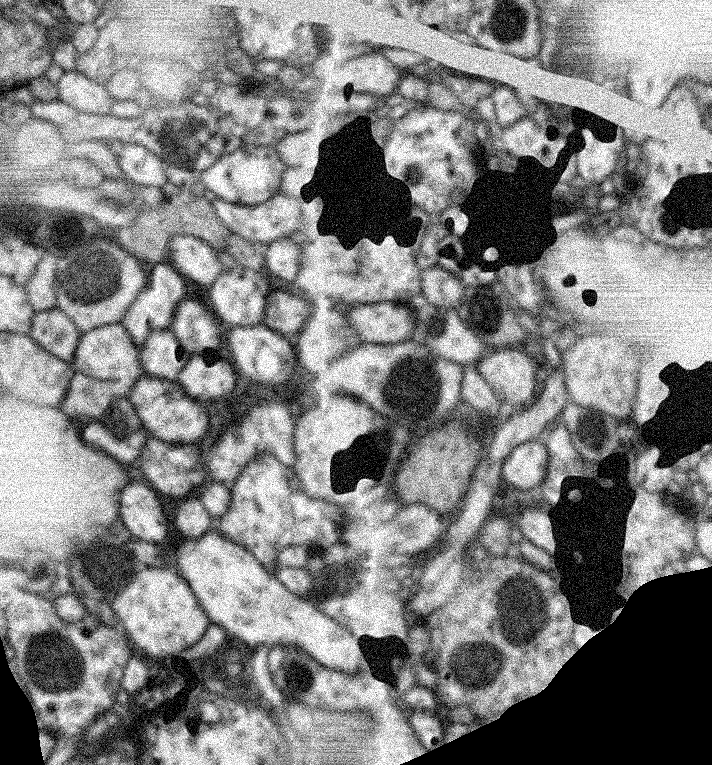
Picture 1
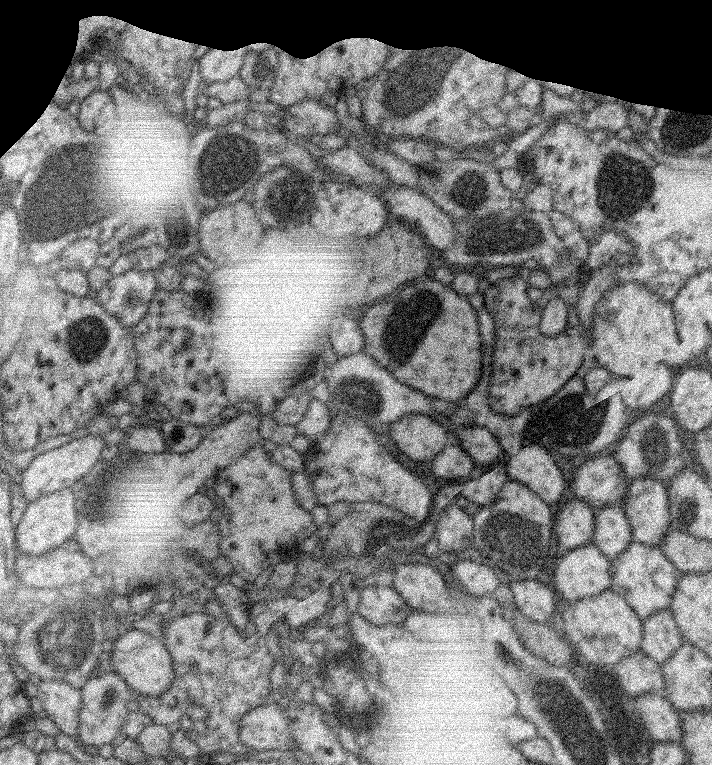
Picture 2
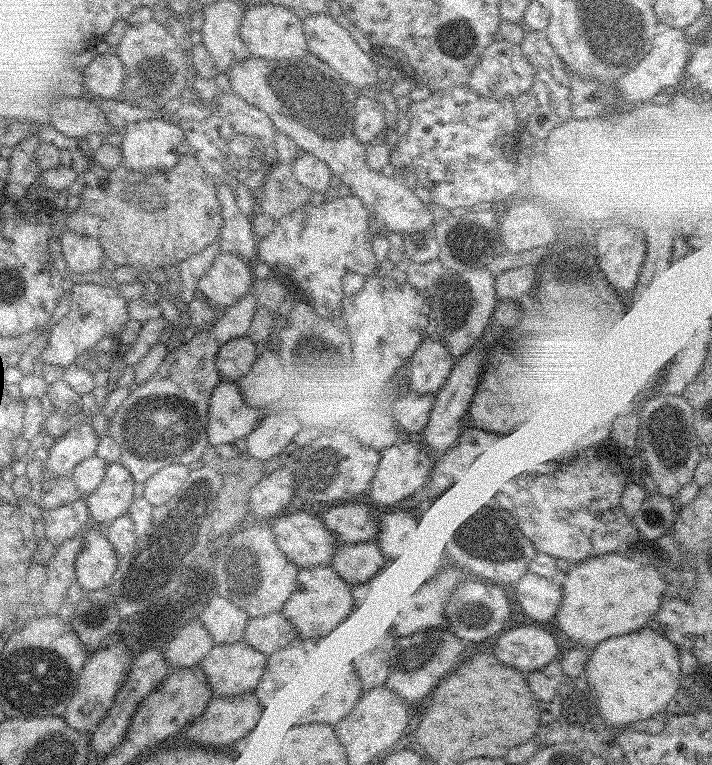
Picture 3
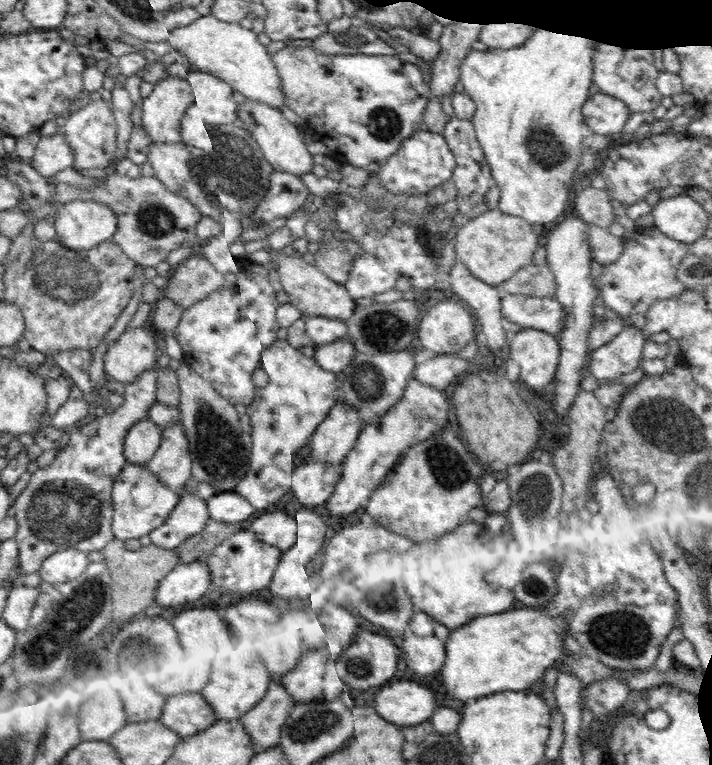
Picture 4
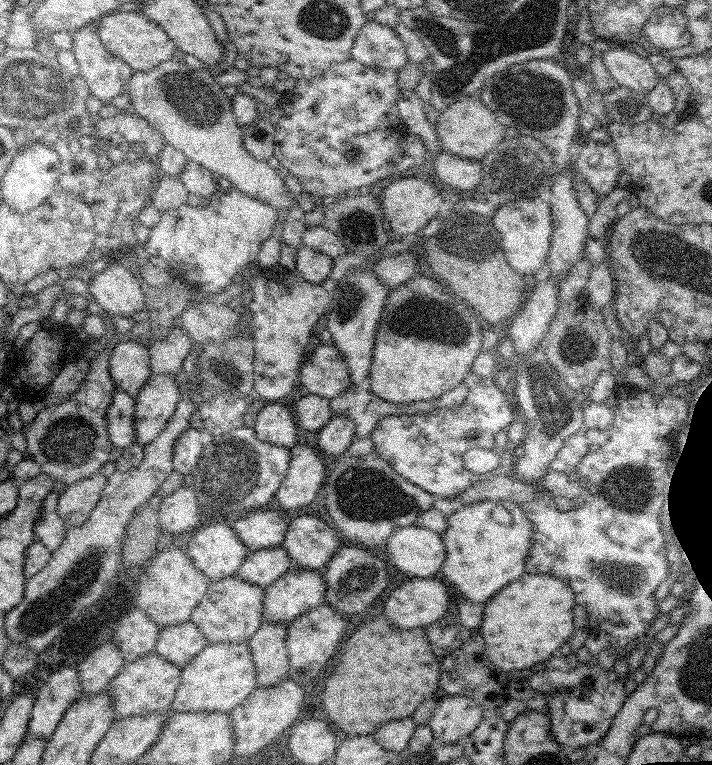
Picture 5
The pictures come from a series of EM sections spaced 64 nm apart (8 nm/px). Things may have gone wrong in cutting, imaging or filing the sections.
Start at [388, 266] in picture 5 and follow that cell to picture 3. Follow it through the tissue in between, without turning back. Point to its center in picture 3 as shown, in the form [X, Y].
[513, 285]

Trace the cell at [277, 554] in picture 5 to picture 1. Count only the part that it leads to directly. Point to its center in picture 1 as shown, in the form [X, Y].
[161, 356]

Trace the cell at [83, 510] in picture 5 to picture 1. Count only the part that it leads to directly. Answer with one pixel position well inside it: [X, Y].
[144, 169]

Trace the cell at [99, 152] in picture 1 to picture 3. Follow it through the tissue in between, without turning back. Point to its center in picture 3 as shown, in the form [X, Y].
[121, 532]

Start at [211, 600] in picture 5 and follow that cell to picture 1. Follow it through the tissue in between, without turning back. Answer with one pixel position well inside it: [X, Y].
[107, 353]

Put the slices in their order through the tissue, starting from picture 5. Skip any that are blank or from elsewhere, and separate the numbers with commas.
5, 2, 3, 4, 1

